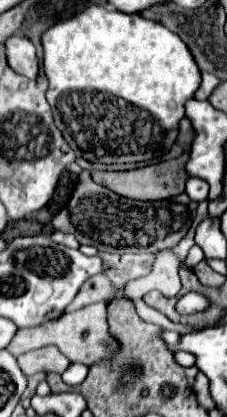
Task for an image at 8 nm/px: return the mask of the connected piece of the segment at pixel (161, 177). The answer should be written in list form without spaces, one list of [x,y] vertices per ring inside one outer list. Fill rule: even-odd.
[[[182,154],[176,160],[166,160],[166,162],[160,162],[154,166],[136,168],[136,170],[128,170],[128,172],[98,172],[98,170],[94,170],[92,176],[98,184],[110,188],[112,192],[118,192],[120,196],[132,198],[132,200],[166,200],[166,198],[174,198],[184,192],[184,184],[190,178],[190,174],[186,172],[186,162],[188,162],[188,156]]]

